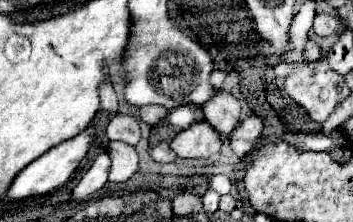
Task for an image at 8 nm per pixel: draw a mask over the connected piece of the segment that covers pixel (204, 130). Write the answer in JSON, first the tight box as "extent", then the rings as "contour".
{"extent":[170,122,222,158],"contour":[[[194,122],[190,128],[182,130],[172,142],[170,148],[180,158],[210,158],[222,148],[222,138],[212,130],[212,126],[202,122]]]}

